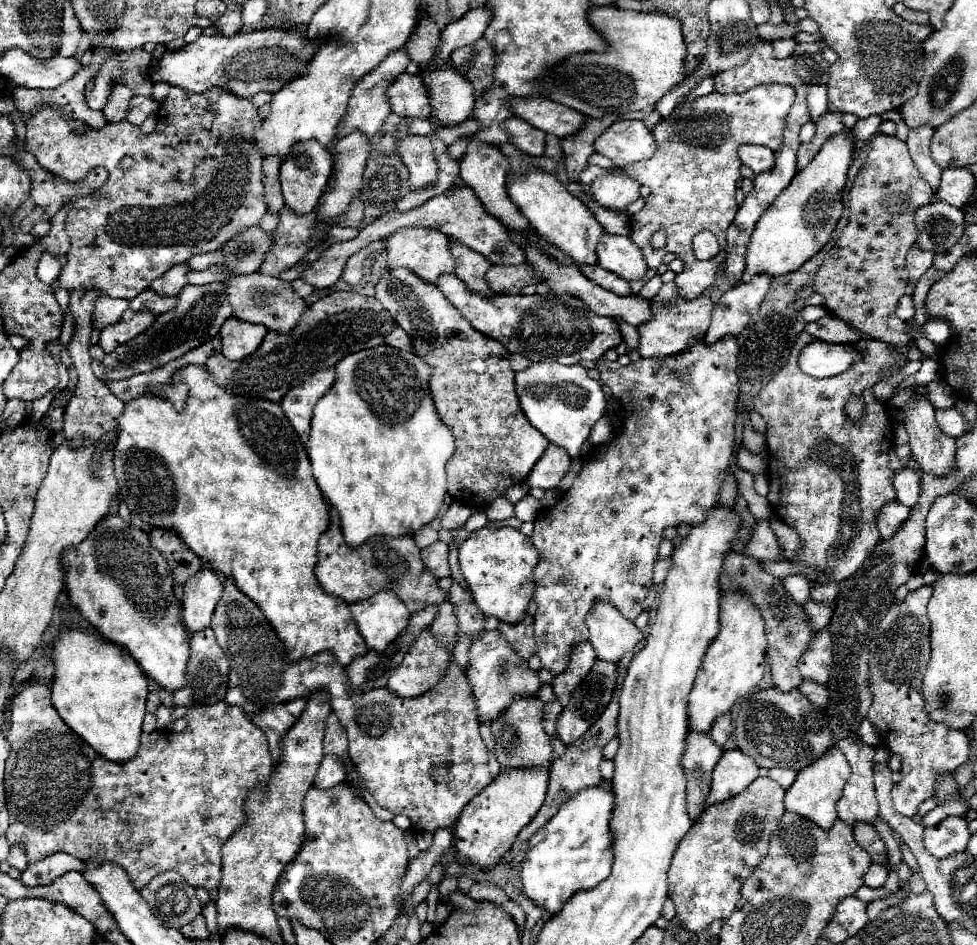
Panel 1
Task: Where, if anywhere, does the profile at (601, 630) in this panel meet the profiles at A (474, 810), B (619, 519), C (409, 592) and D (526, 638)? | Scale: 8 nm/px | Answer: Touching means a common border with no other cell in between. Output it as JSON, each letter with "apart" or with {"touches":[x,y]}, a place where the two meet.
{"A":"apart","B":{"touches":[612,605]},"C":"apart","D":"apart"}

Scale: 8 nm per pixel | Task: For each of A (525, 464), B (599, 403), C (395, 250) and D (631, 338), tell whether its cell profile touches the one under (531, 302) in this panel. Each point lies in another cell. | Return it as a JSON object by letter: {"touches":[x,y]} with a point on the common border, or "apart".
{"A":{"touches":[469,321]},"B":{"touches":[555,362]},"C":{"touches":[443,274]},"D":{"touches":[620,330]}}

